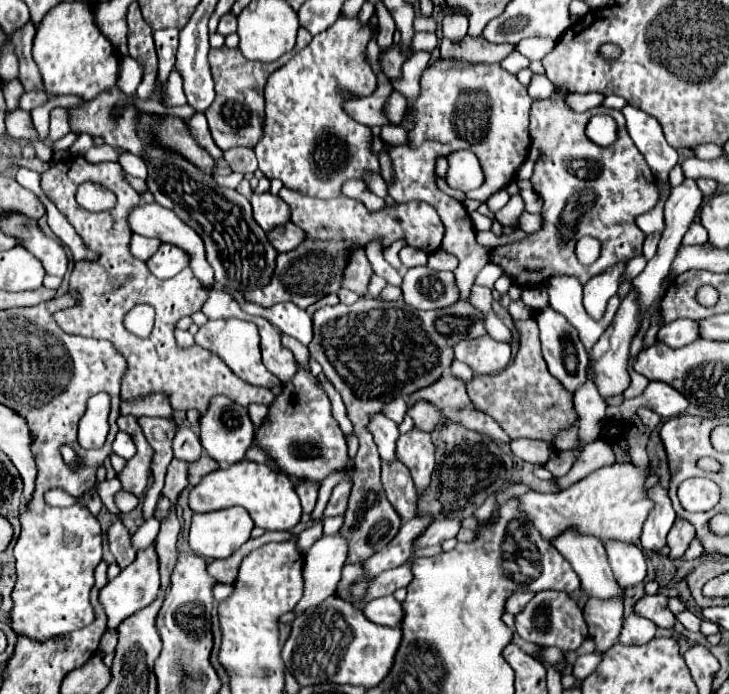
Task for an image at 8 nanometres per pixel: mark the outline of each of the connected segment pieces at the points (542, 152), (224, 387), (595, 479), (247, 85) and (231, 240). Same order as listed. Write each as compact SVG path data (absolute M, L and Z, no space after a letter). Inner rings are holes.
M555 88L549 100L533 100L531 104L531 146L539 150L539 160L531 176L533 190L543 198L543 228L525 240L495 246L491 250L491 262L501 266L501 270L513 278L519 286L537 286L547 282L553 274L573 274L585 284L591 276L605 272L621 260L631 260L641 254L641 244L645 240L643 232L635 226L635 218L659 200L655 174L635 150L625 126L621 110L609 110L605 106L591 108L587 112L573 112L567 106L567 96L563 90ZM607 110L617 124L617 142L603 148L587 140L585 126L591 116ZM571 160L589 160L589 164L571 164ZM581 236L597 238L603 248L601 256L591 266L581 266L575 256L575 242Z
M69 156L61 162L51 164L49 170L41 174L41 188L49 196L49 200L69 218L75 230L83 236L85 244L99 254L95 262L77 262L71 276L69 276L69 292L79 294L79 304L73 308L65 308L55 312L57 324L69 332L87 338L106 339L127 360L127 372L121 384L121 400L131 400L147 394L161 392L169 396L173 410L187 412L189 408L199 410L201 414L207 412L209 400L215 394L227 394L239 406L249 406L251 402L257 404L271 404L275 394L269 388L251 386L249 382L239 380L223 360L219 360L213 352L205 348L187 346L181 348L175 342L175 324L189 314L195 314L201 304L207 300L207 288L191 274L191 268L185 268L175 278L159 280L153 274L145 276L145 262L137 260L129 252L131 242L131 228L127 226L127 214L131 206L143 204L139 194L129 186L123 178L123 168L117 162L99 162L89 164L81 156ZM83 182L97 182L103 188L111 190L117 196L117 204L111 210L103 212L89 212L75 202L77 186ZM149 304L155 308L155 328L149 338L135 338L125 326L125 314L137 306Z
M611 464L607 468L601 468L587 478L575 482L571 488L555 492L555 494L541 494L541 492L527 492L519 496L521 510L527 512L529 520L535 524L535 528L541 532L543 538L549 542L555 540L555 536L561 536L565 530L577 530L585 536L595 536L605 542L619 540L627 544L637 544L641 536L643 522L651 510L651 500L645 498L645 474L629 464Z
M299 28L295 50L283 54L277 62L271 62L271 64L247 60L247 58L243 58L243 54L239 50L231 50L227 46L209 52L209 66L211 66L211 74L215 80L217 96L215 96L213 104L205 110L205 116L209 120L211 136L221 150L231 150L237 146L253 148L259 142L259 138L263 136L263 114L265 114L263 88L265 88L267 76L275 68L281 68L287 60L291 60L291 54L295 56L299 50L303 50L311 42L311 38L313 36L305 28Z
M149 112L139 114L139 120L137 120L139 138L143 142L143 162L147 164L147 180L145 182L151 190L151 194L155 194L155 202L165 208L171 208L183 222L187 222L203 238L207 262L215 270L215 282L223 284L219 288L227 286L227 288L231 288L231 292L233 290L245 292L245 290L255 290L255 288L267 286L267 282L271 282L271 274L275 270L277 250L267 240L265 230L255 222L249 200L233 188L219 186L215 182L215 178L211 178L211 174L205 174L203 170L199 170L195 164L191 164L179 152L173 152L173 150L165 148L163 144L159 144L155 138L155 128L161 126L163 120L165 120L165 114L149 114Z

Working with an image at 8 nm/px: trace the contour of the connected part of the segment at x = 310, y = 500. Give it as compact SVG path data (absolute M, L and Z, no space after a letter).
M305 480L297 486L297 494L301 498L301 506L303 506L303 512L311 514L311 510L315 508L315 502L317 502L317 490L319 490L321 482L319 480Z

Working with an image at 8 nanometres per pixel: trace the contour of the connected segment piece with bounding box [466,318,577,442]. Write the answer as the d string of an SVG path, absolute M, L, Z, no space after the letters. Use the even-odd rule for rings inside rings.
M515 320L515 330L519 332L519 349L513 360L503 372L493 375L474 375L467 383L466 391L477 409L489 414L499 422L499 426L515 438L537 438L545 442L553 442L555 430L563 426L571 426L577 418L573 408L573 396L555 382L555 376L547 370L539 350L539 330L537 322L531 320Z

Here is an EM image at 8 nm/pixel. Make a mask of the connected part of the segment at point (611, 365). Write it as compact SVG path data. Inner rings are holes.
M635 288L623 298L611 326L603 332L599 342L591 348L593 356L593 368L595 368L595 384L599 388L601 396L615 396L623 394L623 390L629 386L629 372L627 372L627 360L629 360L629 346L639 330L639 296L635 294Z

